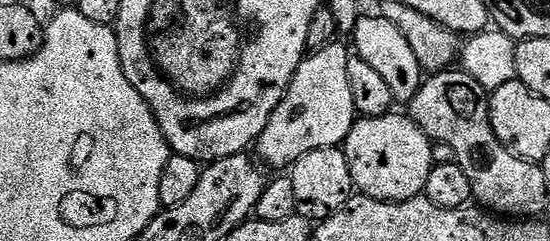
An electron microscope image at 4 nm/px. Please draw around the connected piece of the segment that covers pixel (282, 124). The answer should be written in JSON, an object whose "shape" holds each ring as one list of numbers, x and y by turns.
{"shape":[[334,40,331,45,312,51,302,58,289,85,289,91,285,93,275,112,271,112,267,128,263,128,255,143,255,150,261,153,260,161,266,167,292,167,293,163,307,156,307,152,332,146,340,147,351,132,359,115,347,78,347,62,351,50,341,42,344,41]]}

